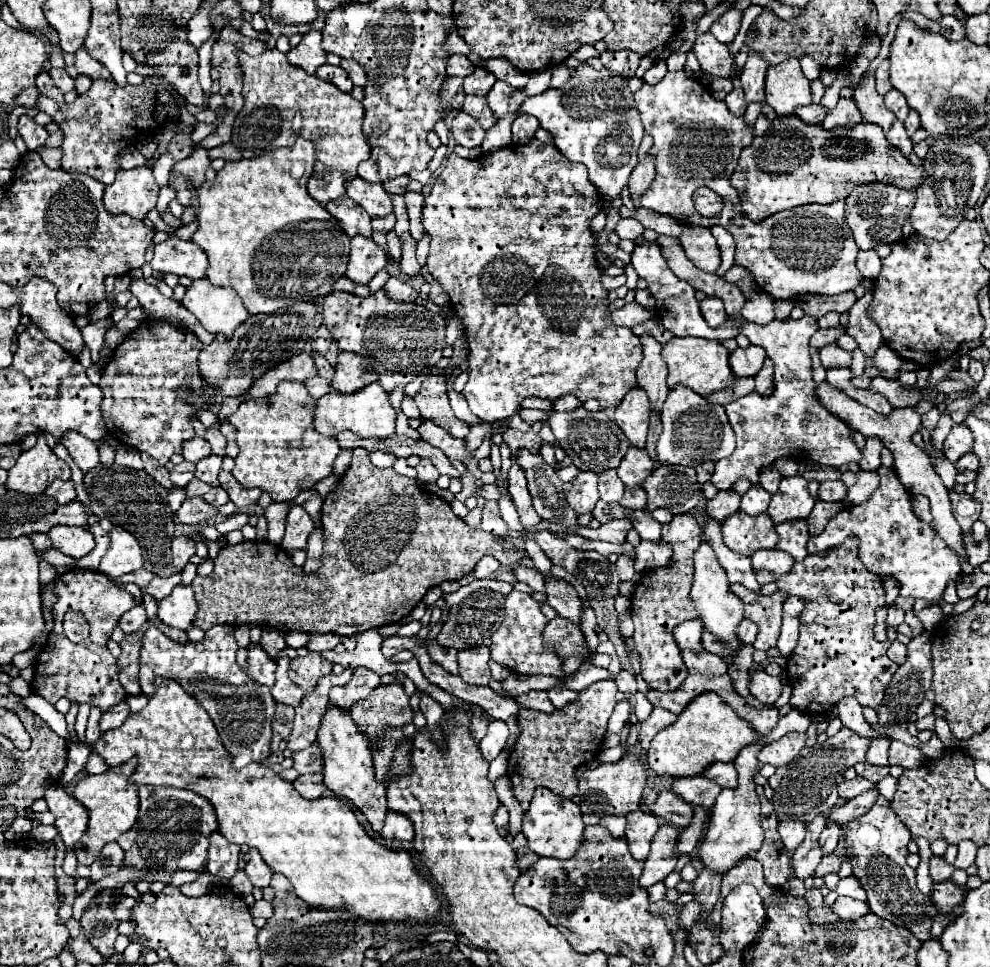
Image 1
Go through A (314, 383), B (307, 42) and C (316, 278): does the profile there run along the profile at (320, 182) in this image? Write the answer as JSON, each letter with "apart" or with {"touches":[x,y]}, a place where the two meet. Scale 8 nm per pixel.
{"A":"apart","B":{"touches":[297,66]},"C":{"touches":[312,167]}}

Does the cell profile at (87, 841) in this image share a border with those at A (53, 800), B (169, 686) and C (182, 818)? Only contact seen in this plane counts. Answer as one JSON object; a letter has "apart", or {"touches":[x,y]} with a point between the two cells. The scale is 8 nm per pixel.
{"A":{"touches":[87,817]},"B":{"touches":[129,759]},"C":{"touches":[136,815]}}

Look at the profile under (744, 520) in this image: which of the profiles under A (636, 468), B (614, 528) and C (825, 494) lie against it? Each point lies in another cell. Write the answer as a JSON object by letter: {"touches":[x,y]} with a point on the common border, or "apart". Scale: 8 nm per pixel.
{"A":"apart","B":"apart","C":"apart"}

